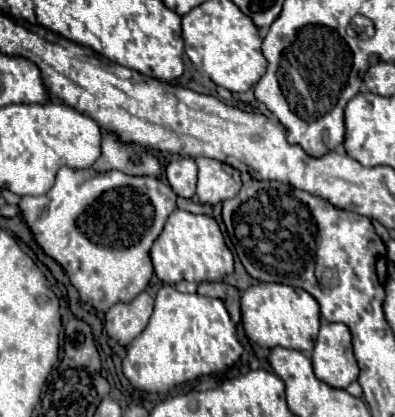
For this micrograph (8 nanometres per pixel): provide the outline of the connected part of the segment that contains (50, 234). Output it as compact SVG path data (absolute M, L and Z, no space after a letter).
M60 168L54 186L42 196L22 196L18 204L26 226L30 228L38 246L54 258L68 274L72 286L78 290L80 300L98 312L108 312L118 302L132 302L146 290L154 268L150 262L150 246L164 228L166 218L176 208L174 190L152 176L126 176L124 172L96 172Z

